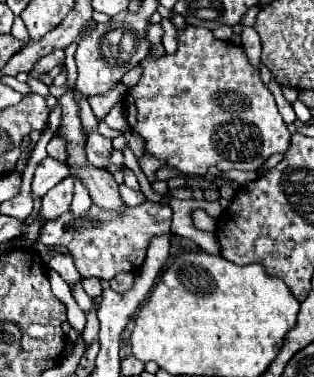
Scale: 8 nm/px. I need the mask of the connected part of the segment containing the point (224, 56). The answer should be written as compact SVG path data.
M161 24L147 26L145 38L149 40L151 49L139 64L143 68L143 74L139 82L129 88L129 94L123 100L129 126L147 144L147 154L143 160L139 160L139 166L149 178L149 182L155 182L155 172L161 168L161 160L169 162L183 174L205 174L211 166L217 166L221 172L257 170L271 154L285 152L289 148L291 134L277 110L273 94L263 86L259 70L255 70L247 62L245 50L241 46L217 40L211 30L187 24L185 28L177 30L177 52L155 58L153 49L162 43L163 34L165 32Z

